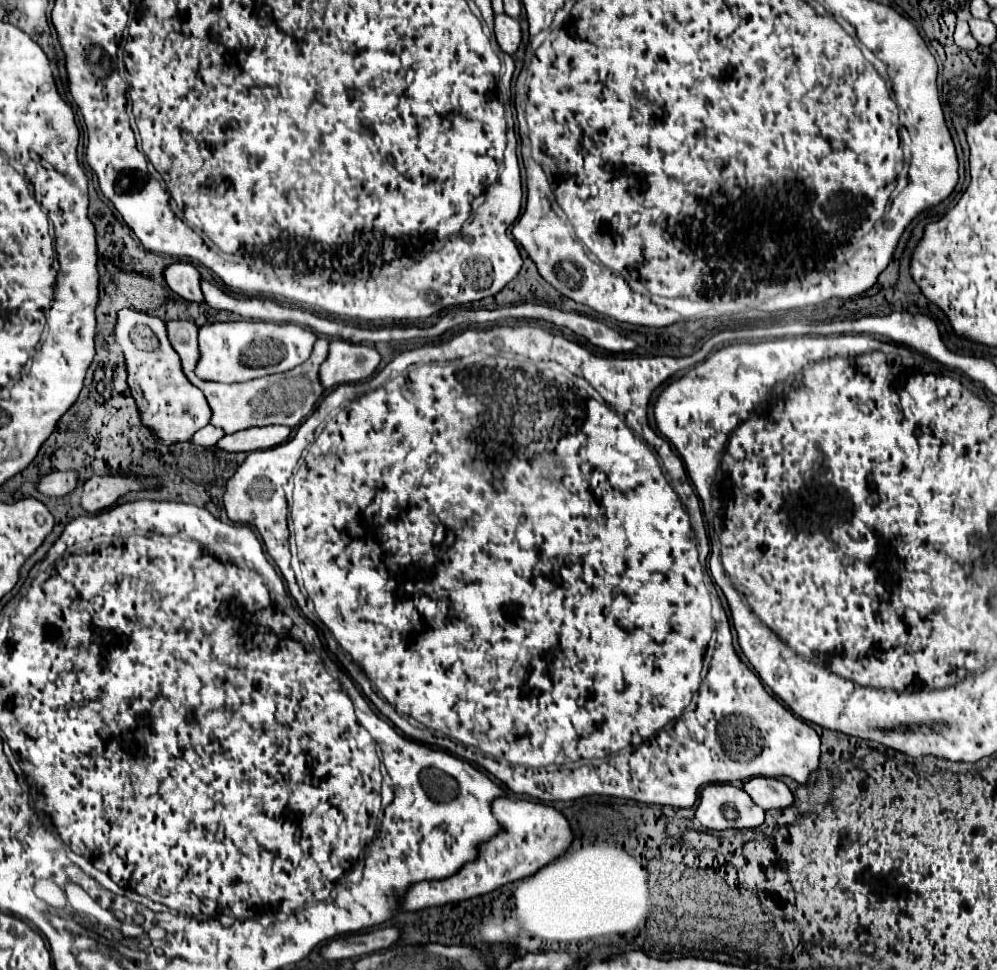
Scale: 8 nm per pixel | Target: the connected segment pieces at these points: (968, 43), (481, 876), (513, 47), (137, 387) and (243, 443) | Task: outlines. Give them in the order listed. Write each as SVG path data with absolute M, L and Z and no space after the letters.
M959 21L959 23L957 23L957 29L955 29L955 43L957 43L961 49L967 49L967 51L977 49L979 43L973 39L967 21Z
M505 797L505 799L493 801L493 813L497 821L503 821L505 831L499 833L499 837L493 837L491 843L483 845L479 859L473 863L467 863L453 877L441 879L441 881L423 881L423 883L413 885L401 907L403 911L417 911L417 909L427 909L427 907L441 907L447 903L457 903L463 899L491 893L497 887L513 883L517 879L527 879L535 875L543 865L565 855L573 843L573 829L571 829L569 819L551 805L533 803L525 799L513 801Z
M497 15L495 17L495 35L497 35L499 47L509 55L513 55L519 49L521 37L523 37L519 21L509 17L509 15Z
M121 309L115 337L125 353L129 373L127 383L141 411L143 425L151 427L165 445L189 441L193 433L211 421L211 407L205 395L199 393L191 381L187 381L181 367L181 357L167 337L165 321L133 309Z
M263 425L263 427L249 427L231 435L225 435L217 447L225 449L229 453L239 453L239 451L259 451L259 449L269 449L279 443L285 443L289 439L291 429L285 425Z

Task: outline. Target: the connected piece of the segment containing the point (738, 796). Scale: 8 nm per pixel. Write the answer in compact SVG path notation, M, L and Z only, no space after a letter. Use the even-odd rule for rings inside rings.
M713 783L703 787L695 819L709 829L743 829L759 827L765 821L765 811L735 785Z

